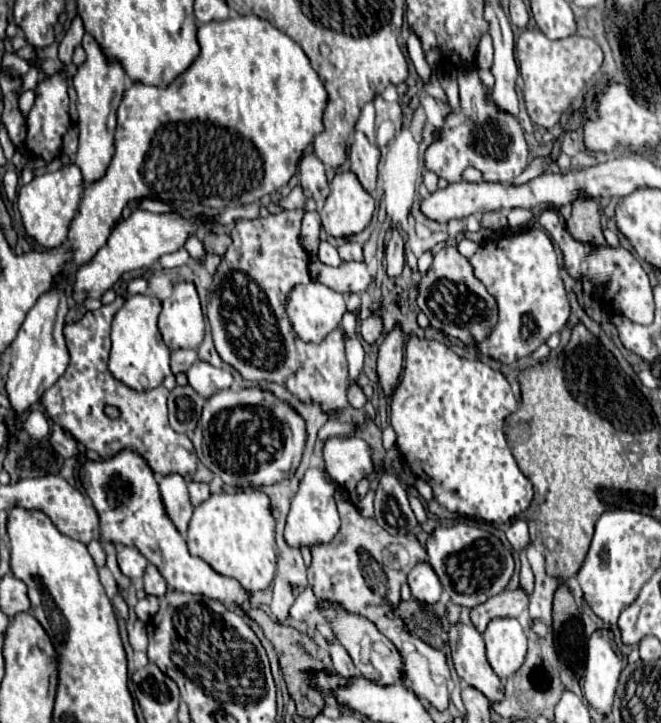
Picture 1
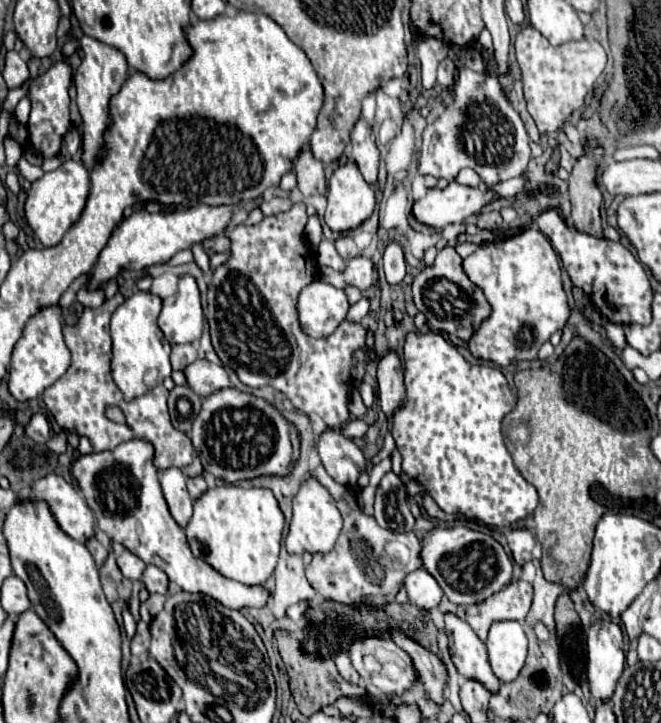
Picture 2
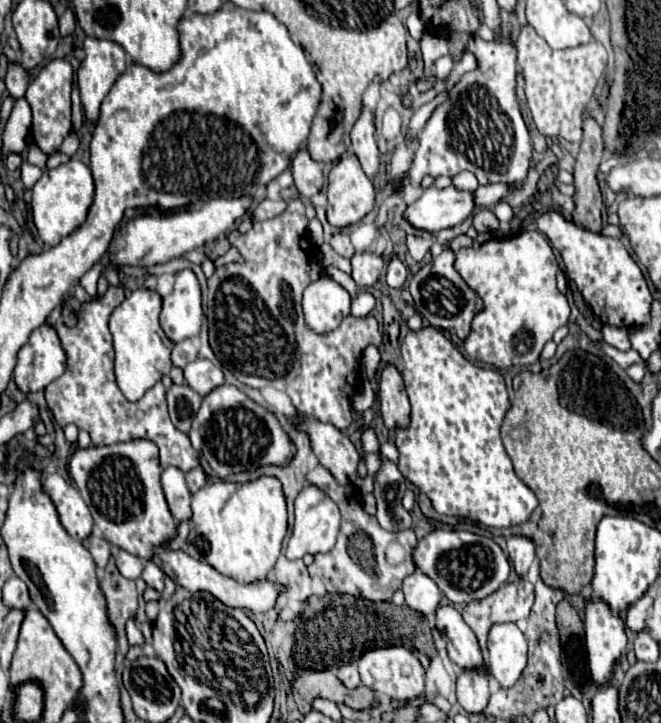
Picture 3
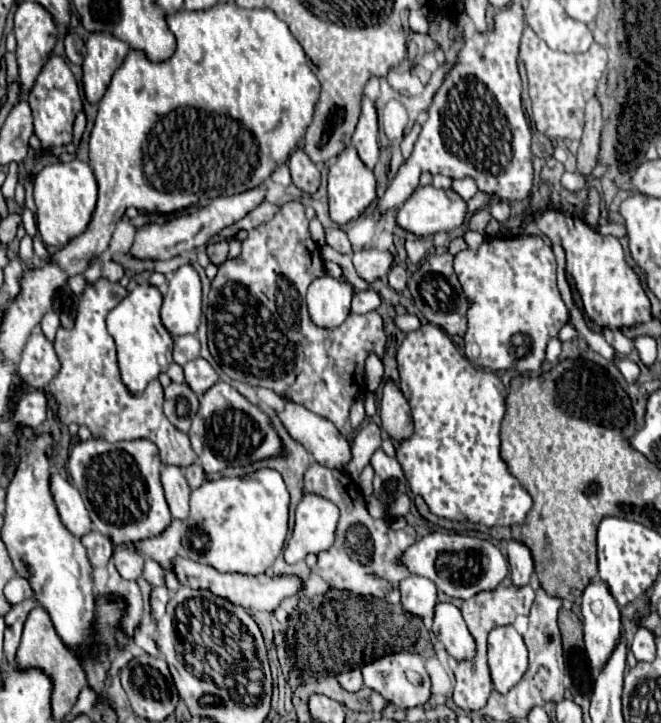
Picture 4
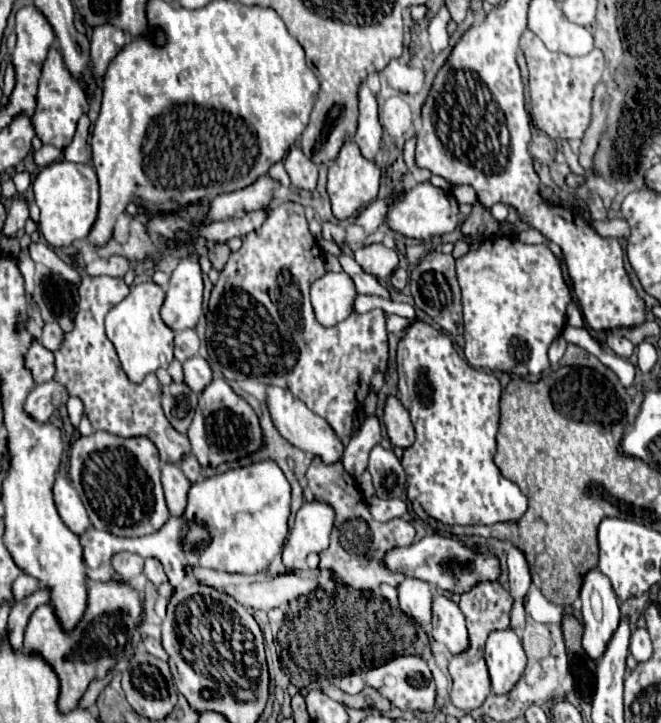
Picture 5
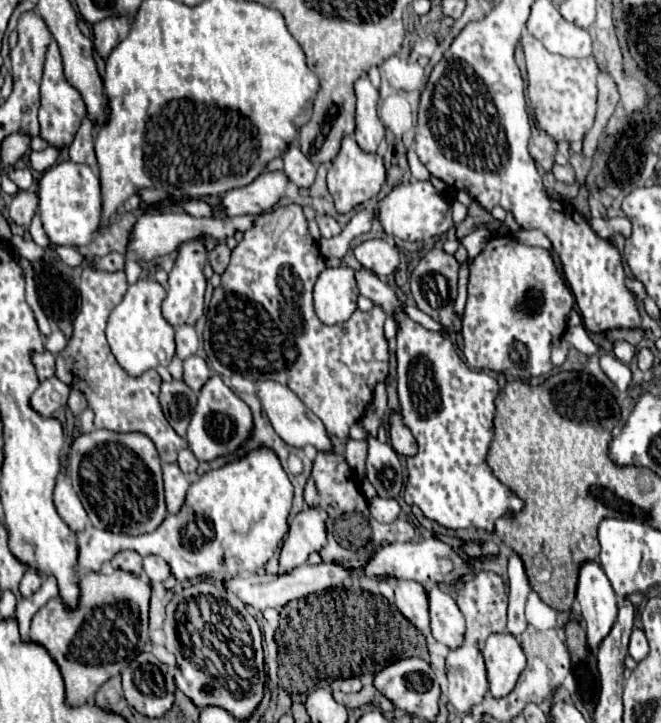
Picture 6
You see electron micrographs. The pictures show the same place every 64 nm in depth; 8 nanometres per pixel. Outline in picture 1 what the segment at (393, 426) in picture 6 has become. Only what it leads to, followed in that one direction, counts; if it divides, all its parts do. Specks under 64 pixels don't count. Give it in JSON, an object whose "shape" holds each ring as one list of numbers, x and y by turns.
{"shape":[[396,324,390,332,386,332,386,338,378,348,378,376,386,396,394,390,398,382,398,376,402,372,402,356,404,356,404,338,400,326]]}

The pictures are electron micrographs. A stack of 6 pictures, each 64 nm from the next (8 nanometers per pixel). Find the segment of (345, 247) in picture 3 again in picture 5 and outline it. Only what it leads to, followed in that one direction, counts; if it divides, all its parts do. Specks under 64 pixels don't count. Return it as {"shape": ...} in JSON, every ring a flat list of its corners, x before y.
{"shape":[[324,222,324,224,322,224,322,236,324,236,324,240,332,240,332,242,336,242,336,244,346,244,344,228,340,228,338,224]]}

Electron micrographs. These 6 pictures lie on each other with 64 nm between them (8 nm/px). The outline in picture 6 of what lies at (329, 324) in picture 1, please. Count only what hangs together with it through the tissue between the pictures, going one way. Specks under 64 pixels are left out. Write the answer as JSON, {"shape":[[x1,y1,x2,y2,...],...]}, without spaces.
{"shape":[[326,268,314,284,314,310,324,324,346,322,356,310,358,286,354,268]]}

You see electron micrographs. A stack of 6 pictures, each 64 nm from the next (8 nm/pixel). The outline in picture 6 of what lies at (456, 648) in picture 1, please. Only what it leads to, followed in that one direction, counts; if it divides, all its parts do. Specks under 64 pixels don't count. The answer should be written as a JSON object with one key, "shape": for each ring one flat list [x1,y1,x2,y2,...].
{"shape":[[438,586,428,590,430,600,430,618,432,618,432,636,446,644,448,648,458,648,464,642,464,616,458,610,454,598,442,592]]}

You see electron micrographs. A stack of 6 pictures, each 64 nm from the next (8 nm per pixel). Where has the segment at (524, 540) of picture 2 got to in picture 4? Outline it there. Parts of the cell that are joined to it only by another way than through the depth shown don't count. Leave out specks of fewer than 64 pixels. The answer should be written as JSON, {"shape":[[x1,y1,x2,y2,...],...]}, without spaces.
{"shape":[[508,540,508,564,514,584,516,586,528,584,530,574,534,572,534,560,526,544,520,544,518,540]]}

